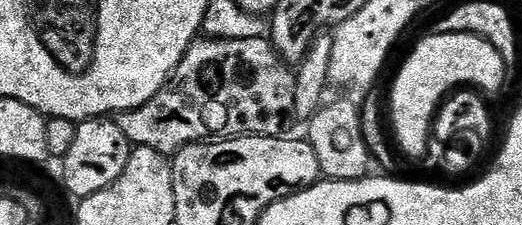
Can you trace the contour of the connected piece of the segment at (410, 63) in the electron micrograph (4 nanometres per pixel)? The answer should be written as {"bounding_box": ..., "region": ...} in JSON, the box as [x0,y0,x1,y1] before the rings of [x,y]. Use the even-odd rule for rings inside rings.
{"bounding_box":[390,33,506,158],"region":[[[433,33],[433,37],[422,38],[413,47],[412,54],[405,59],[404,66],[392,85],[390,129],[399,152],[405,158],[424,149],[428,113],[432,113],[436,97],[440,97],[440,93],[444,93],[444,89],[448,89],[452,81],[480,81],[480,85],[496,85],[506,81],[506,66],[502,55],[498,55],[496,48],[488,41],[469,33]]]}

